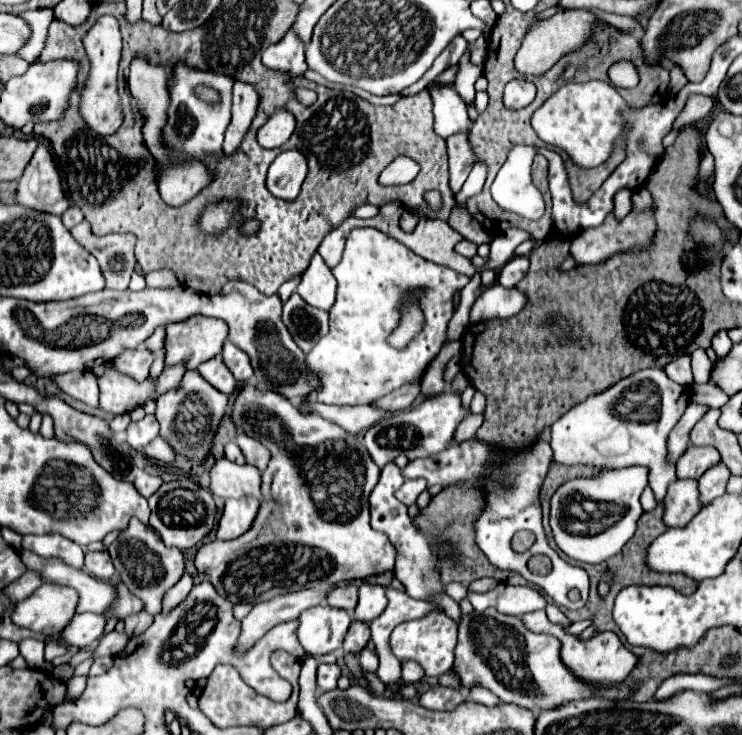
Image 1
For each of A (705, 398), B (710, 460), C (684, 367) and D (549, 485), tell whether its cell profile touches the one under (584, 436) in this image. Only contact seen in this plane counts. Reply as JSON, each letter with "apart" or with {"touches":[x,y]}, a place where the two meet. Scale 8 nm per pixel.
{"A":{"touches":[691,394]},"B":{"touches":[675,471]},"C":{"touches":[672,379]},"D":{"touches":[578,463]}}

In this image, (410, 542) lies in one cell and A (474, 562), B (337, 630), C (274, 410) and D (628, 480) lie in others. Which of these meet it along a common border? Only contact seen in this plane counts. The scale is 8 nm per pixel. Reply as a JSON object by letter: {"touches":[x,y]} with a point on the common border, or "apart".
{"A":{"touches":[439,574]},"B":"apart","C":{"touches":[378,530]},"D":"apart"}

